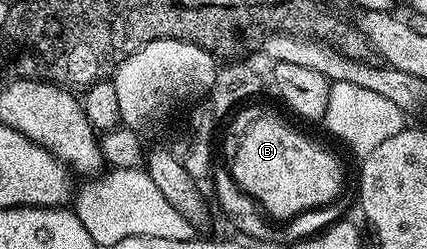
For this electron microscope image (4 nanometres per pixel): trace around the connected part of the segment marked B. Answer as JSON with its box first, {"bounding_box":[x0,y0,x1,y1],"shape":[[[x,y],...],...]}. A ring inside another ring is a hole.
{"bounding_box":[231,114,341,222],"shape":[[[262,114],[255,122],[251,122],[247,134],[239,142],[239,150],[231,157],[231,173],[239,188],[247,193],[266,217],[274,221],[288,222],[294,216],[315,208],[331,204],[341,195],[341,164],[321,144],[316,144],[309,136],[296,132],[289,124],[269,114]]]}

